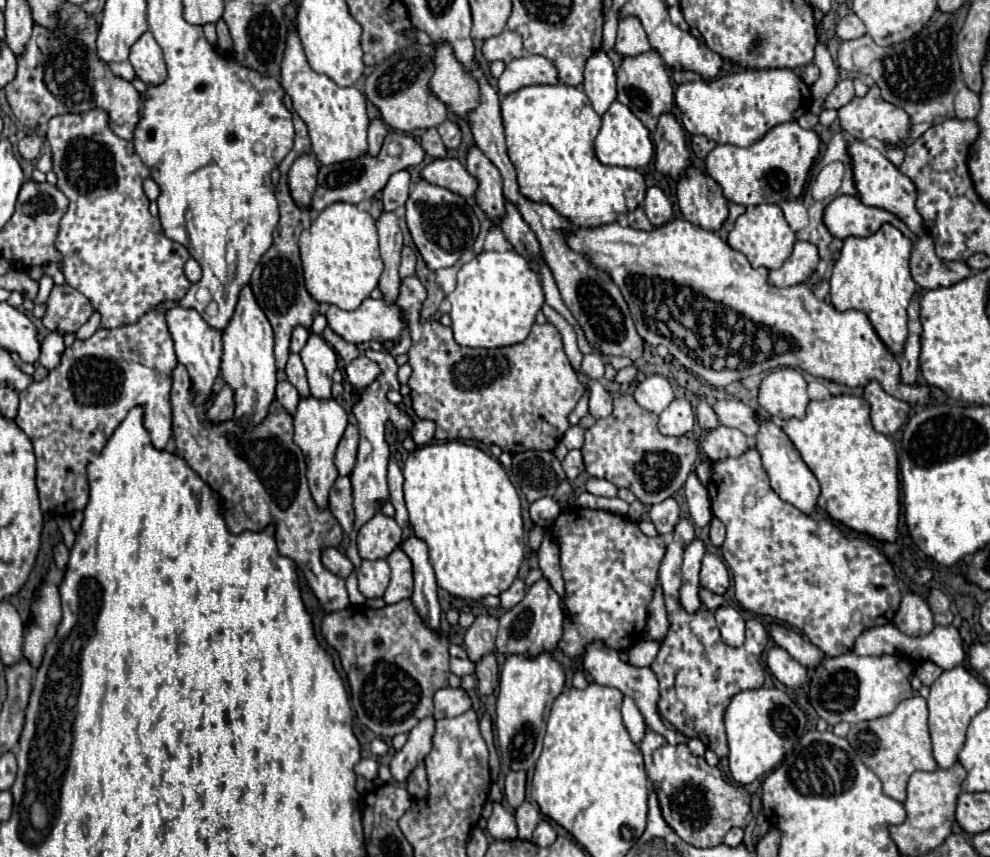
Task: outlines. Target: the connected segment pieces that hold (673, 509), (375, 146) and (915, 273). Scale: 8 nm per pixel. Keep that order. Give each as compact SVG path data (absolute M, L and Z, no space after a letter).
M668 497L666 501L652 505L648 511L648 517L660 535L668 535L674 531L674 527L680 521L680 507L674 497Z
M374 117L370 121L370 127L368 127L368 151L370 153L380 151L380 145L382 145L386 133L388 133L388 127L384 125L384 121L380 117Z
M920 235L918 241L914 243L910 271L912 279L924 289L948 287L972 273L964 261L944 261L936 257L932 239L928 235Z

